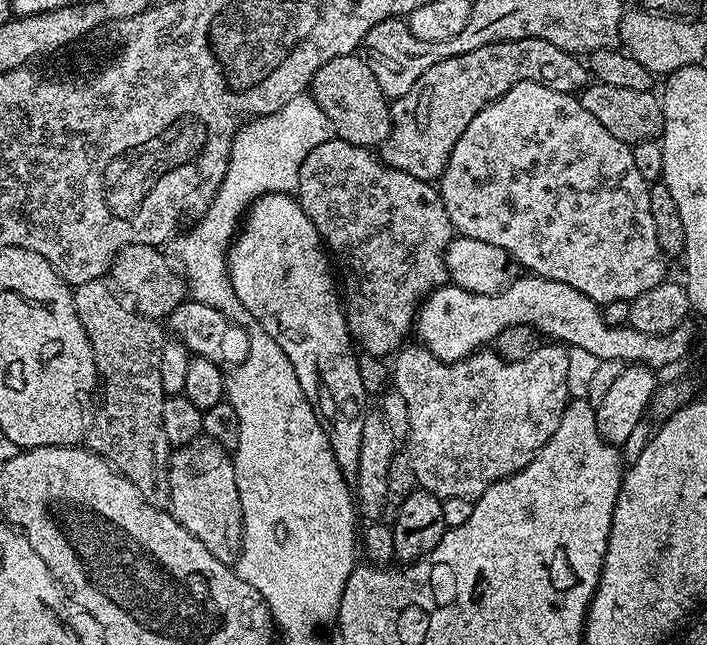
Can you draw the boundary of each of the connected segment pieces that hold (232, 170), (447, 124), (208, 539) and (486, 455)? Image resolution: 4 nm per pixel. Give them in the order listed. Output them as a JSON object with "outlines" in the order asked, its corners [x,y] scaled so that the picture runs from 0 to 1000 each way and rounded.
{"outlines":[[[[438,146],[410,152],[410,158],[405,158],[405,164],[399,164],[388,177],[352,184],[347,192],[351,194],[345,200],[341,197],[328,212],[322,262],[304,307],[289,324],[289,333],[281,336],[280,344],[273,346],[277,349],[260,367],[256,364],[248,374],[248,402],[257,417],[270,464],[300,474],[328,499],[347,495],[348,485],[337,468],[331,443],[322,429],[320,392],[335,364],[337,349],[351,318],[379,298],[417,299],[421,264],[427,264],[433,239],[438,239],[444,226],[467,211],[461,177],[455,177],[450,158],[444,158]]],[[[767,59],[711,62],[638,87],[608,102],[574,146],[553,157],[554,206],[536,225],[536,240],[550,260],[593,279],[621,281],[648,214],[659,208],[659,195],[685,166],[710,152],[716,140],[745,124],[778,133],[778,140],[815,146],[833,129],[835,113],[816,82],[789,78]]],[[[287,673],[272,685],[245,693],[238,709],[238,746],[238,788],[243,802],[263,816],[263,822],[269,822],[269,828],[274,828],[274,834],[303,859],[303,865],[327,876],[339,859],[345,811],[337,772],[334,721],[324,696]]],[[[786,530],[771,532],[741,558],[714,558],[700,543],[673,543],[649,558],[621,558],[603,536],[571,536],[559,547],[560,566],[552,571],[559,606],[569,611],[580,639],[574,704],[586,722],[595,758],[622,771],[672,777],[699,747],[736,732],[761,698],[789,667],[798,633],[806,619],[801,598],[803,540]]]]}

